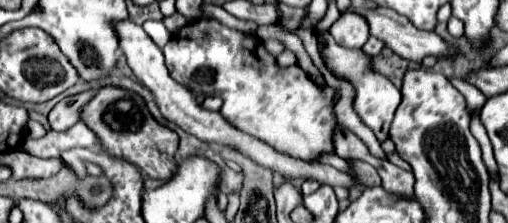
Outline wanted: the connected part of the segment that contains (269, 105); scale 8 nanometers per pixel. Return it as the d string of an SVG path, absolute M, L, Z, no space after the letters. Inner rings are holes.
M201 18L197 22L185 24L177 34L171 36L163 48L169 74L183 86L187 86L195 96L219 96L223 98L221 114L239 130L253 134L273 148L293 154L295 158L317 160L323 154L335 154L335 88L315 84L301 66L279 66L277 58L265 48L265 44L255 36L235 28L223 26L215 18Z

